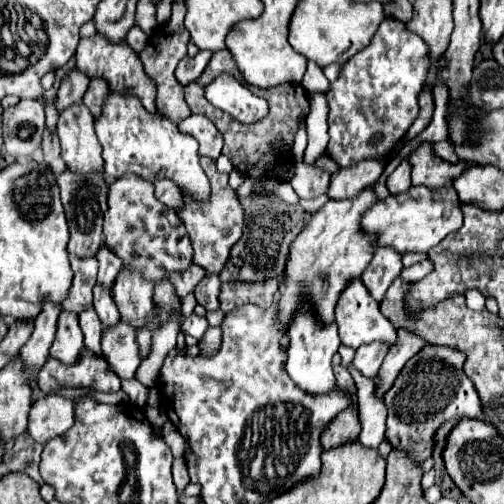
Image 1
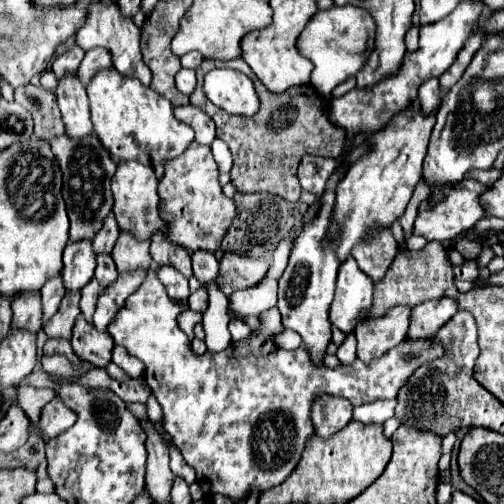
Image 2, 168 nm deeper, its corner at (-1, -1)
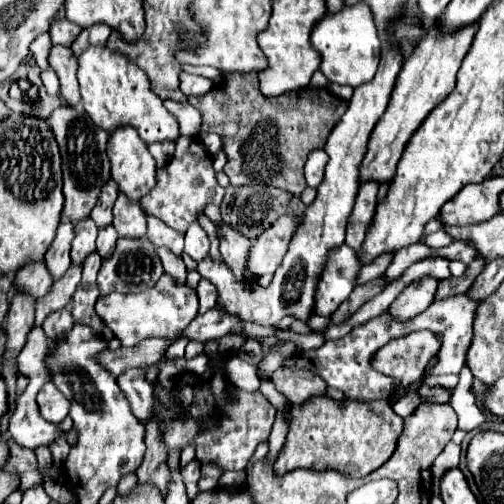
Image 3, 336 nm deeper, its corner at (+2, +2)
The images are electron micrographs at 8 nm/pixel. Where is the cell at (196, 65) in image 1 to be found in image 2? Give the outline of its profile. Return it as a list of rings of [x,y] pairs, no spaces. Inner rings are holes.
[[[180,69],[176,73],[176,87],[180,93],[190,95],[192,89],[196,87],[196,71],[194,69]]]

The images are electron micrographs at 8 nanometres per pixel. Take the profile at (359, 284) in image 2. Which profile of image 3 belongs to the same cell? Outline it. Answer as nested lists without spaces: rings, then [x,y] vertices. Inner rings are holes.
[[[341,244],[329,252],[327,264],[319,274],[315,288],[315,312],[319,316],[331,316],[341,302],[349,298],[359,274],[357,254],[347,244]]]

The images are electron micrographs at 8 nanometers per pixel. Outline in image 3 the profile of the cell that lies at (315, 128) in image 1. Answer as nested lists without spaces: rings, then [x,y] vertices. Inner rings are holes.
[[[365,4],[345,6],[337,14],[327,14],[311,34],[311,42],[315,50],[321,52],[321,70],[329,82],[347,84],[347,86],[361,86],[373,80],[377,72],[377,64],[381,58],[381,40],[377,34],[377,26],[373,20],[373,12]]]

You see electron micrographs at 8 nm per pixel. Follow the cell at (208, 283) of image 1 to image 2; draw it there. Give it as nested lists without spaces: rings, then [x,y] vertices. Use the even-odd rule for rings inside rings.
[[[192,253],[192,269],[194,269],[194,277],[202,283],[202,289],[208,289],[208,283],[216,281],[218,277],[218,261],[212,253]]]

